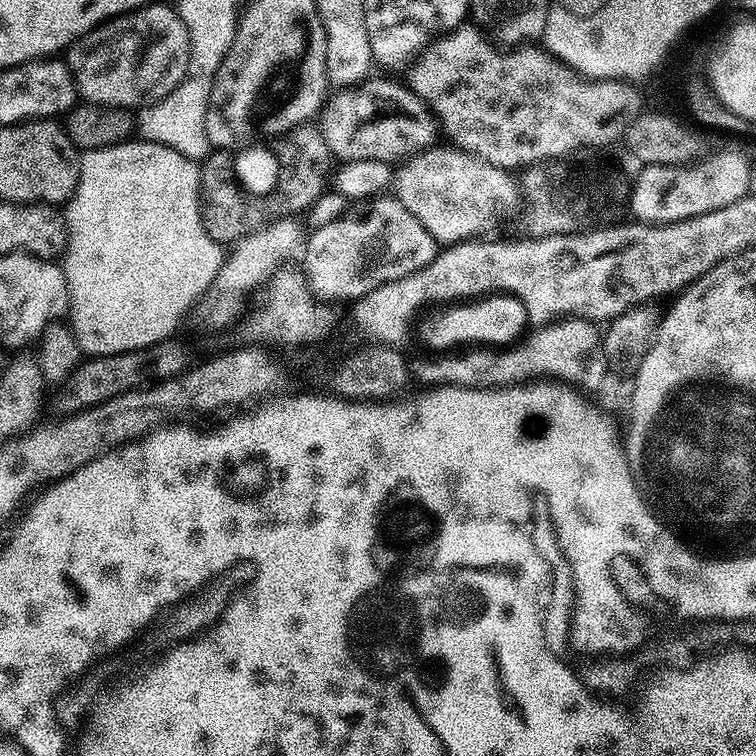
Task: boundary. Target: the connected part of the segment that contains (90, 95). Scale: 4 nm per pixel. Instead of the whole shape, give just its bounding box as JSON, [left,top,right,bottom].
[66,2,188,110]

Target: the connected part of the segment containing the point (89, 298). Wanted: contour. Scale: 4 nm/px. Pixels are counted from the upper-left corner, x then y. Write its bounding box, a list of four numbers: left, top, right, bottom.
[62,138,226,357]

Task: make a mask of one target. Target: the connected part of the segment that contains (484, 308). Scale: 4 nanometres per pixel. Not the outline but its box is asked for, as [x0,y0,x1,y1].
[432,290,534,354]

